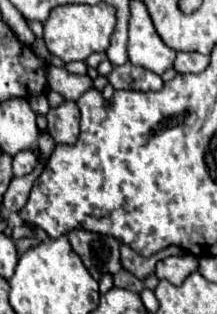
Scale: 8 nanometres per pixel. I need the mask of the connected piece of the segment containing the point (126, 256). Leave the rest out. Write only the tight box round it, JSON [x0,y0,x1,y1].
[120,245,180,279]

